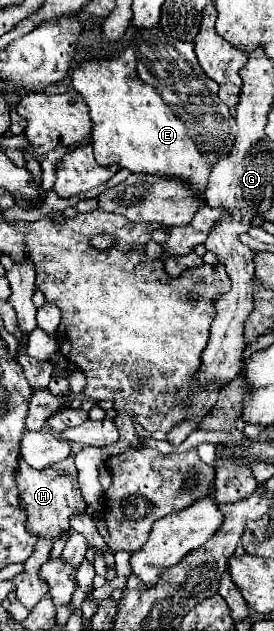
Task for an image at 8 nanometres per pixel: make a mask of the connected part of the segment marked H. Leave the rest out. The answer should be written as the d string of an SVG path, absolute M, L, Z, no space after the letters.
M68 456L52 466L46 466L42 470L34 470L28 464L20 462L20 472L16 472L16 482L20 490L20 506L26 510L28 516L28 532L34 536L46 536L52 540L58 540L62 532L70 528L70 516L80 514L80 510L86 510L86 502L80 492L78 484L78 470L74 464L74 458Z

